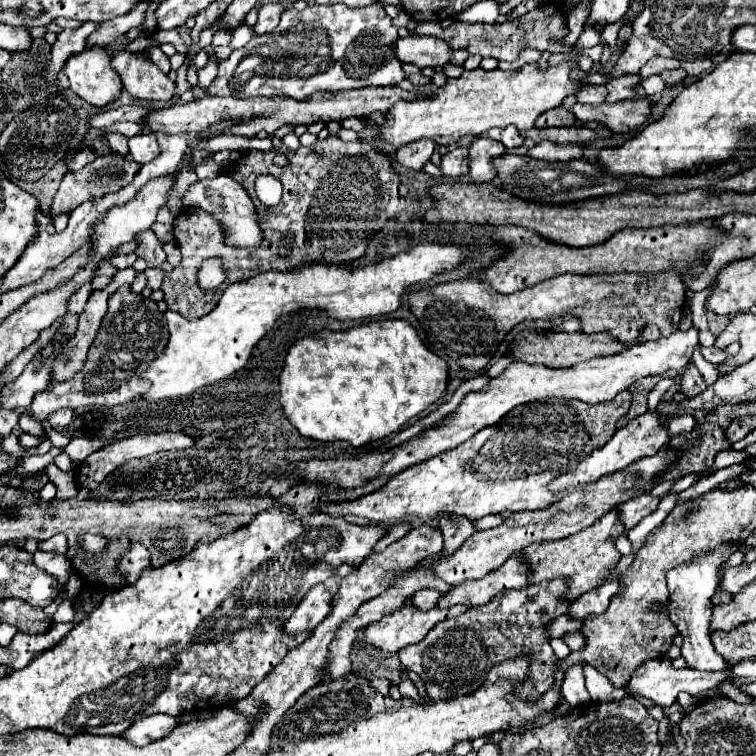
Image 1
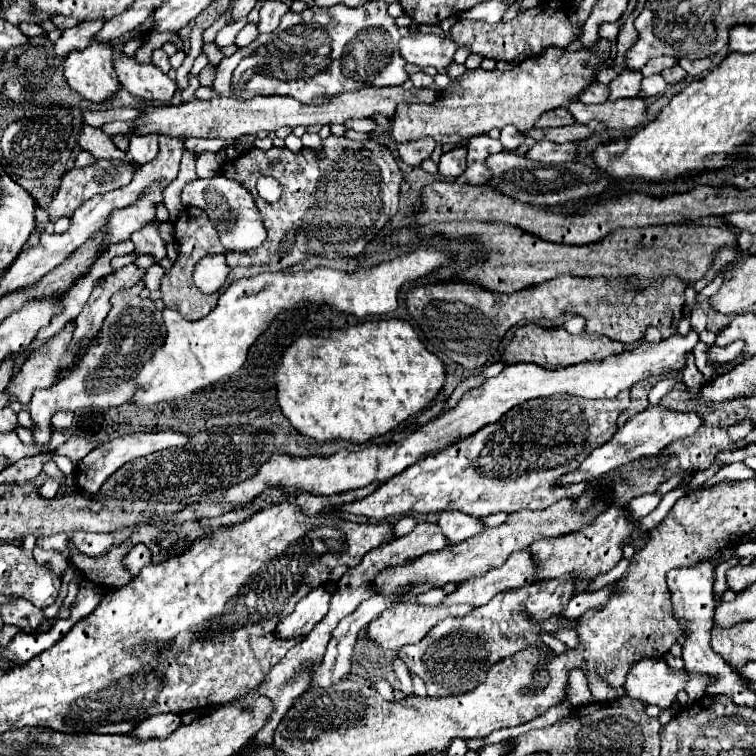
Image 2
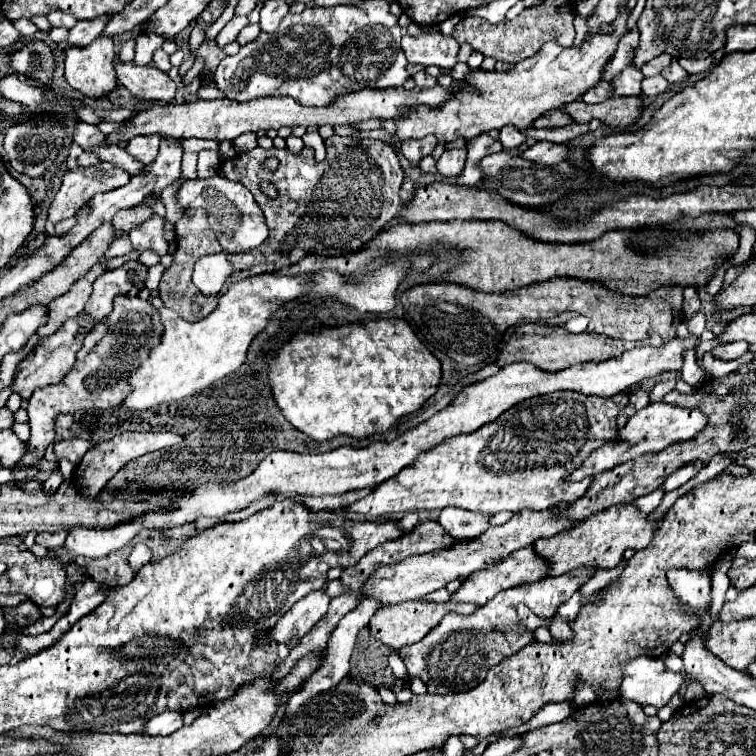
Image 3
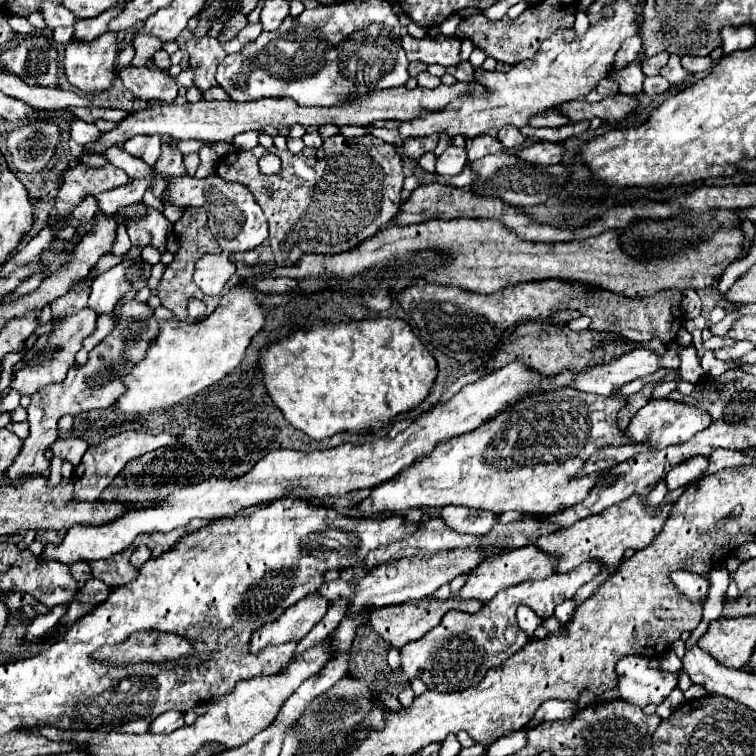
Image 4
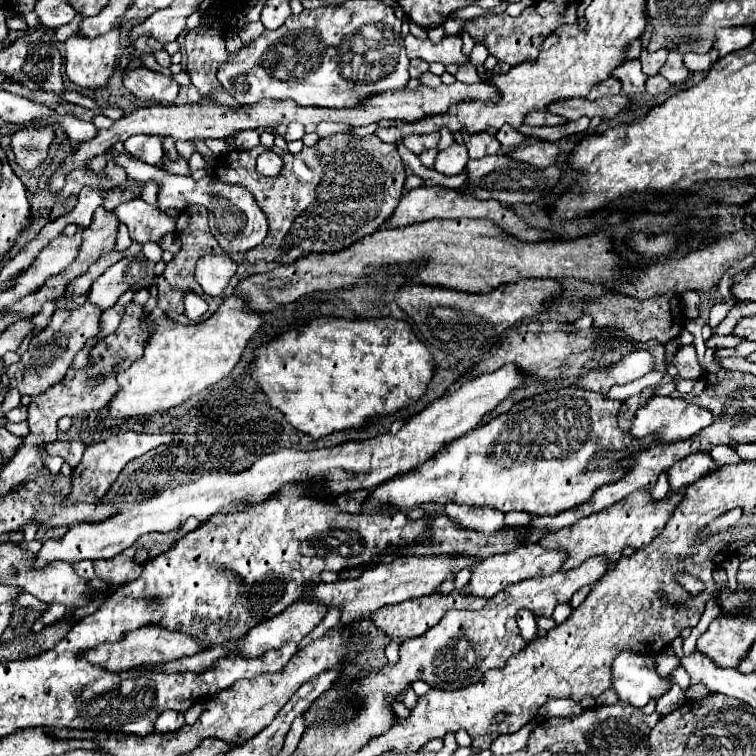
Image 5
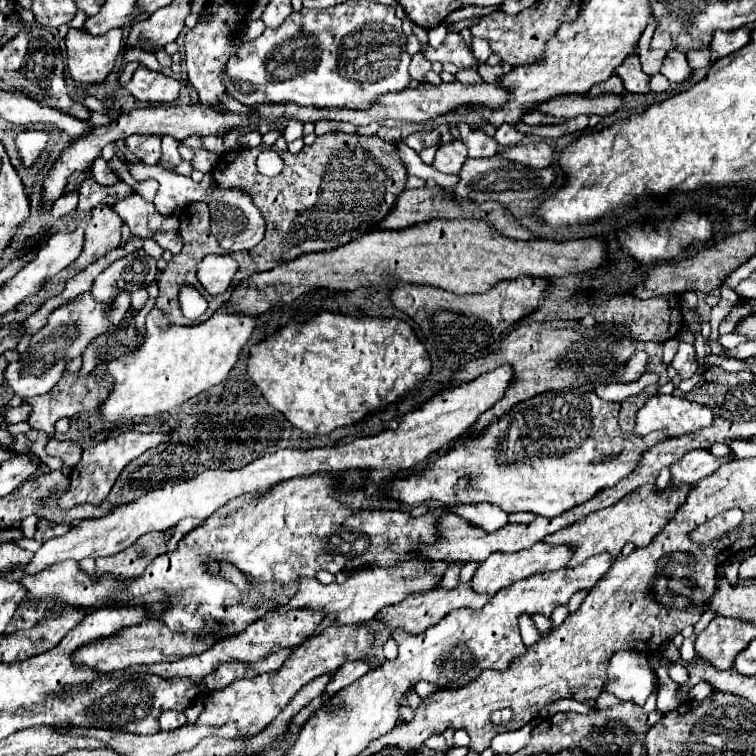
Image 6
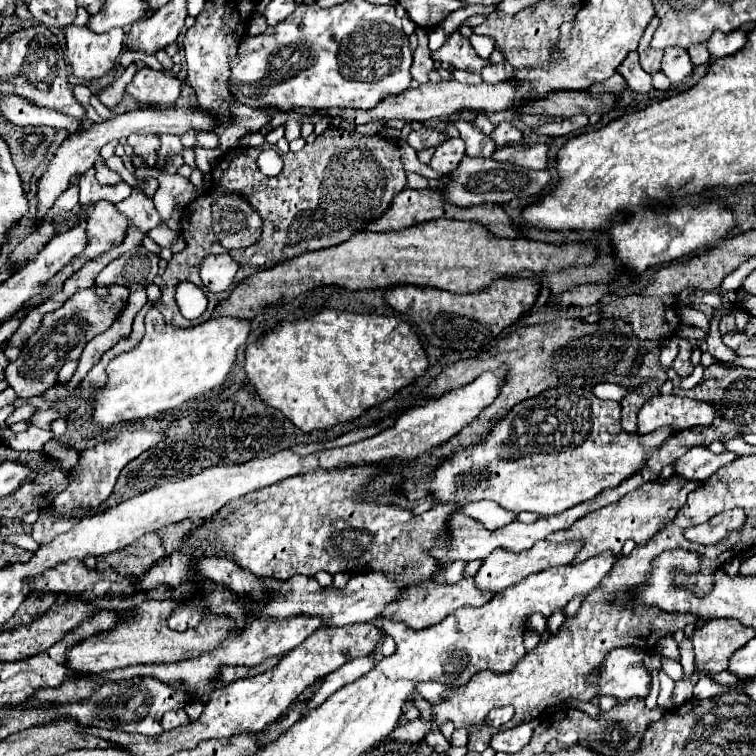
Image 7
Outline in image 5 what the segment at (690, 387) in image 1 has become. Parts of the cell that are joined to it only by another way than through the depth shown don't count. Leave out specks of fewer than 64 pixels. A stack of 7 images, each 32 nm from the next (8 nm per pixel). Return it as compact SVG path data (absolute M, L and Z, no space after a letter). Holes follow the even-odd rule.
M692 344L680 346L676 352L676 370L680 378L700 378L702 376L702 366L698 364L696 350Z

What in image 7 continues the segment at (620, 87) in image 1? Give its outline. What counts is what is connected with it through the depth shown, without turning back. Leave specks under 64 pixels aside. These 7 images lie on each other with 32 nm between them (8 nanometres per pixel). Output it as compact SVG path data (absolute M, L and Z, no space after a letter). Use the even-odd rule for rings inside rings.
M630 52L628 60L624 60L624 64L620 64L618 72L624 76L630 90L634 90L634 92L652 90L652 76L642 70L642 66L638 62L638 52Z

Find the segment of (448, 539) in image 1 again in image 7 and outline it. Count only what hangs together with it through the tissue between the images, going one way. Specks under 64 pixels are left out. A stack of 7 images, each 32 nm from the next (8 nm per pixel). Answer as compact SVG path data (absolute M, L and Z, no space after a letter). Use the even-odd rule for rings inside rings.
M488 500L464 504L460 508L460 512L480 520L488 530L496 530L496 528L502 528L506 524L516 522L516 514L514 512L508 512L506 508L500 508L496 502L488 502Z

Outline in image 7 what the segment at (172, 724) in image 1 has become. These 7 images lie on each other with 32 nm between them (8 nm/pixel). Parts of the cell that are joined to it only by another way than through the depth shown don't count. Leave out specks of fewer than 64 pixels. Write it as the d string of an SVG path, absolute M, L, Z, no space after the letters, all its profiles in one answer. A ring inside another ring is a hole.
M172 710L172 712L166 712L162 716L162 728L164 730L174 730L174 728L184 726L184 724L190 724L190 718L184 710Z

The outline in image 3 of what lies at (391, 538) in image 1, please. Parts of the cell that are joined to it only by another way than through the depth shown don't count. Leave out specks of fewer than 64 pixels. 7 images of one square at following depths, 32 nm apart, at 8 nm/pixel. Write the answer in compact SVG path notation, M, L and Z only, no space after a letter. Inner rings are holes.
M407 512L404 517L399 521L399 526L404 532L409 533L419 523L419 515L417 512Z

